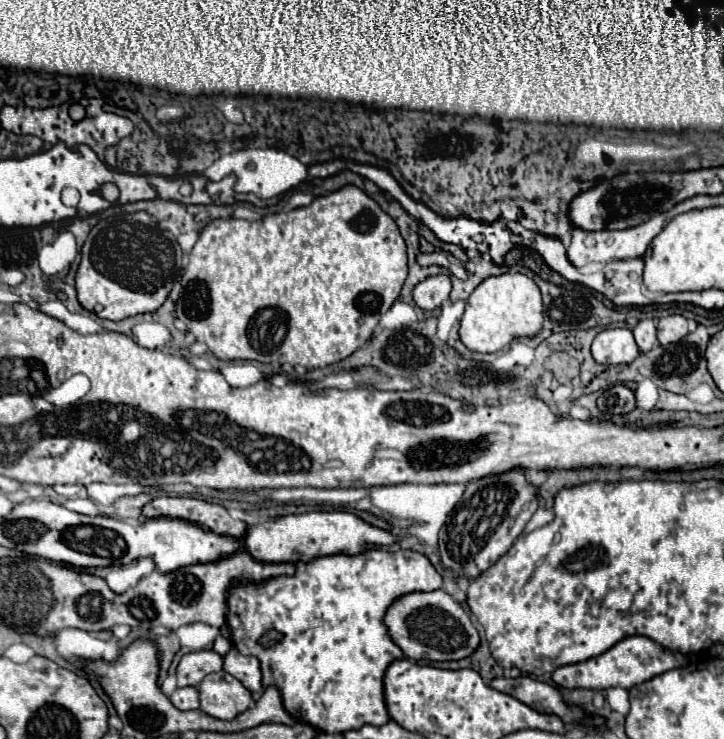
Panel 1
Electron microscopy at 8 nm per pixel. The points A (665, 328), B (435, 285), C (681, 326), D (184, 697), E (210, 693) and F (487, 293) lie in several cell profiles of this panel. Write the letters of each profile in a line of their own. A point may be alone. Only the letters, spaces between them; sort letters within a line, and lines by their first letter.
A C
B
D
E
F

